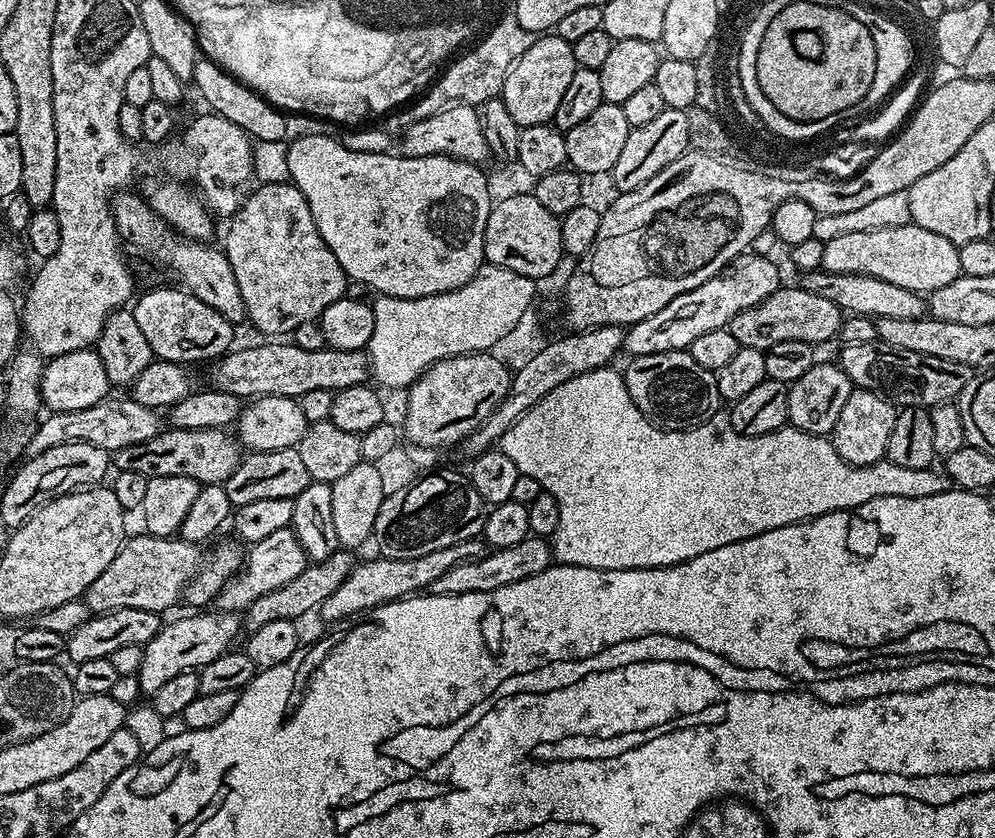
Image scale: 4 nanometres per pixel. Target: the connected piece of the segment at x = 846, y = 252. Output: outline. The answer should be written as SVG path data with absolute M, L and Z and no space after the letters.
M910 223L882 230L858 230L858 234L838 234L838 238L825 240L822 269L834 274L877 276L894 282L894 286L906 286L911 292L930 294L962 274L958 266L959 253L959 247L942 238L942 234Z

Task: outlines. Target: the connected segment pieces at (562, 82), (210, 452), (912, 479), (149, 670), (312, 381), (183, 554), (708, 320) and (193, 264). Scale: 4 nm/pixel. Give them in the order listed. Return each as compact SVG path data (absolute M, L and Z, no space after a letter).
M540 34L533 39L530 50L526 50L526 54L522 54L522 58L518 58L506 74L502 93L506 110L510 110L520 129L555 121L558 105L561 104L576 69L572 45L567 44L561 36Z
M169 427L160 431L154 438L146 442L138 442L134 446L126 446L114 454L114 468L116 472L134 470L134 474L143 476L181 476L194 478L201 486L205 484L223 484L230 474L234 474L242 459L242 445L231 431L221 428L210 429L178 429Z
M609 366L599 368L598 370L590 370L578 374L574 378L570 378L570 382L562 382L562 386L558 386L558 390L550 390L550 394L546 394L546 398L542 398L542 402L538 402L530 410L526 410L526 414L522 414L522 418L518 418L518 422L514 422L514 426L510 426L510 430L506 430L506 434L502 434L498 445L499 451L506 454L506 458L511 458L514 461L514 466L518 466L521 476L526 478L534 478L534 481L541 484L543 491L549 492L558 502L558 530L550 537L552 545L552 555L556 564L569 564L570 566L582 566L583 568L601 568L602 570L630 570L631 568L669 568L675 564L686 562L690 558L698 558L698 554L706 554L706 550L718 550L718 546L730 546L732 542L732 480L736 480L736 476L740 476L740 472L736 472L736 460L740 460L740 456L732 456L732 452L752 452L752 536L762 534L766 530L778 530L782 526L790 526L791 524L803 524L806 520L814 520L817 516L825 516L828 512L845 512L847 508L857 508L866 502L870 502L874 498L930 498L930 494L938 494L939 492L949 491L950 481L943 471L937 470L935 467L923 468L922 470L909 470L906 466L898 466L890 459L882 459L874 462L870 466L863 468L862 466L854 466L850 462L846 462L839 454L838 450L834 450L831 439L826 436L815 436L814 434L806 434L802 430L785 426L774 430L770 434L762 434L761 436L740 436L738 430L734 430L732 425L732 417L727 411L718 410L704 424L698 425L696 428L687 428L681 432L667 432L658 424L653 424L651 420L642 414L642 410L638 410L638 406L634 406L634 402L630 398L630 390L626 390L626 382L623 375L619 371L615 372L615 367Z
M208 610L206 614L184 616L161 625L158 634L144 645L144 657L139 670L140 691L145 697L152 697L163 683L175 675L204 668L214 659L229 651L237 634L241 633L242 620L235 612Z
M264 342L252 344L249 348L237 347L219 357L211 365L207 382L213 389L228 391L241 398L258 396L291 396L299 398L310 390L341 392L346 386L367 384L370 380L370 365L367 351L302 350L302 346L291 342Z
M139 535L133 540L132 537L125 539L114 562L110 562L110 566L106 566L106 570L102 570L102 574L98 574L84 591L82 599L89 613L137 608L164 614L167 608L181 603L185 588L200 570L201 549L179 538Z
M749 250L742 256L735 256L723 270L710 277L702 286L686 294L678 294L678 298L662 306L658 314L650 314L650 318L642 318L642 322L631 325L624 334L623 351L633 357L687 350L694 338L709 330L728 327L729 322L742 310L750 310L758 306L758 302L770 298L770 294L782 286L780 268L770 257L755 256L754 253Z
M117 190L112 194L112 217L116 233L129 249L137 248L148 260L160 268L173 272L185 292L202 298L206 306L218 310L234 326L245 323L246 313L242 302L242 290L238 290L238 278L234 278L234 266L230 266L228 255L219 247L199 240L190 240L171 228L161 216L149 206L147 199L132 190Z

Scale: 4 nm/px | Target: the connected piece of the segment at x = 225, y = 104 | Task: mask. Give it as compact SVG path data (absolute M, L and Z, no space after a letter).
M201 58L196 61L191 83L196 84L201 98L212 107L209 109L215 115L234 122L234 126L241 128L253 141L265 140L266 142L279 144L289 139L287 120L289 117L281 109L269 104L255 88L250 88L237 80L235 76L225 72L220 65L215 64L212 60Z

